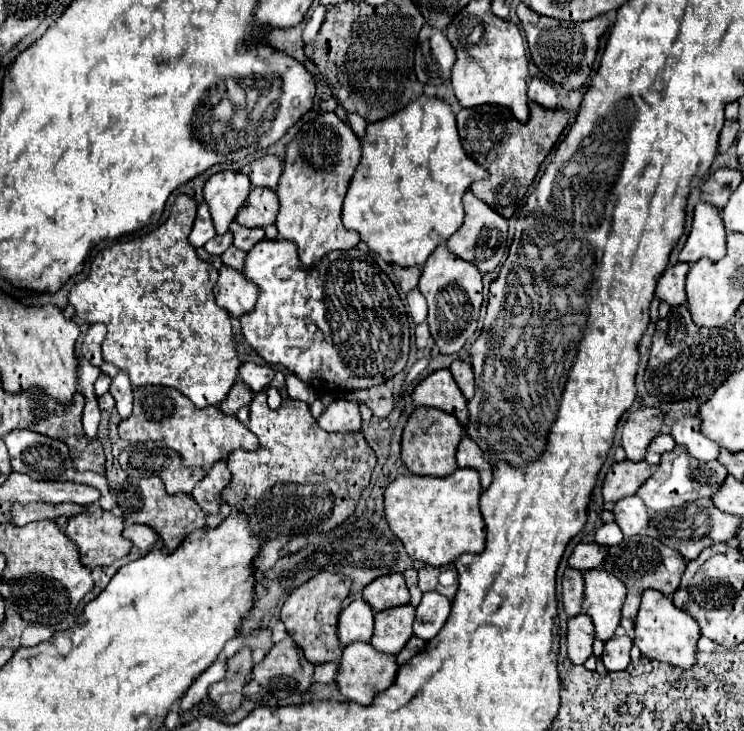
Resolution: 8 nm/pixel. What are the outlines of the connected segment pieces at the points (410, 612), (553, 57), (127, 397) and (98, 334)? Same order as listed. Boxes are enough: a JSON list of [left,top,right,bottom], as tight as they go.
[[370,604,416,654],[516,4,610,90],[110,370,132,418],[80,322,106,366]]

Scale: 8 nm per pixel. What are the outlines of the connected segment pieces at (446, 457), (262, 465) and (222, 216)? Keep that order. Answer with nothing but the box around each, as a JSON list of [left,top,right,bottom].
[[402,408,464,476],[222,374,376,540],[204,170,250,234]]

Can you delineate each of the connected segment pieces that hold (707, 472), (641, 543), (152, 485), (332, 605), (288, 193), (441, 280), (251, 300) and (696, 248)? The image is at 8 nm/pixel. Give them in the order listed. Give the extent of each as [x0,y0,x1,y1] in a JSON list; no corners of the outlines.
[[636,446,728,512],[602,536,686,620],[116,476,206,552],[280,572,350,664],[276,112,360,266],[418,244,482,354],[214,266,258,316],[680,202,726,264]]

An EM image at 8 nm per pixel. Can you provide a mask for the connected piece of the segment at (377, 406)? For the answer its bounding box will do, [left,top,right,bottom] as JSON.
[354,384,396,418]

